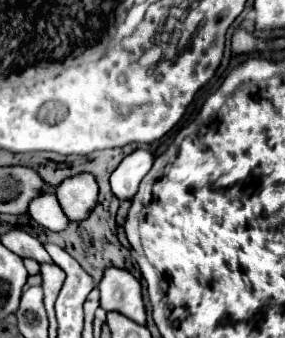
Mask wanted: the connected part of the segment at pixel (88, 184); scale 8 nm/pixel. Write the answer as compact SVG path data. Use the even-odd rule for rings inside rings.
M82 173L82 175L66 179L56 189L56 197L68 221L82 221L90 215L90 211L96 205L98 185L92 175Z

